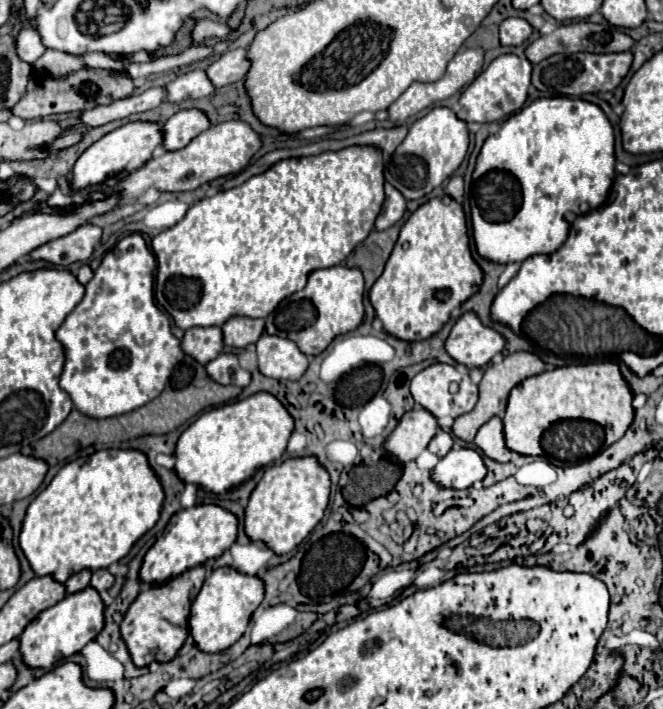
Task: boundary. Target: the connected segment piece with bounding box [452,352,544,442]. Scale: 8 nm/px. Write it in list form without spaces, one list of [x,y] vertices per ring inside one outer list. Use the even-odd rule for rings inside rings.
[[[516,352],[516,354],[510,354],[506,356],[500,364],[492,364],[486,368],[480,384],[478,384],[478,390],[480,390],[480,398],[478,398],[478,404],[474,406],[472,412],[460,416],[454,420],[454,426],[452,426],[452,432],[456,438],[464,440],[464,442],[472,442],[478,428],[482,424],[486,424],[492,416],[502,416],[504,410],[506,410],[506,400],[508,400],[508,394],[510,390],[520,384],[524,378],[530,378],[534,374],[540,374],[544,372],[544,362],[536,356],[536,354],[530,354],[530,352]]]

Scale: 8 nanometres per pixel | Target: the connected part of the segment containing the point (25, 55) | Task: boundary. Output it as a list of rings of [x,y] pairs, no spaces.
[[[28,26],[28,28],[22,28],[18,32],[18,38],[16,38],[16,54],[20,56],[20,60],[32,64],[46,50],[48,48],[44,48],[44,44],[40,40],[40,32],[36,32],[36,26]]]

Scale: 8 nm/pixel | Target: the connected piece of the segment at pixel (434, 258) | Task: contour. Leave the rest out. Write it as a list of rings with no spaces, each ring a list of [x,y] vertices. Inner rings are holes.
[[[450,196],[442,198],[432,198],[426,204],[422,204],[402,226],[396,246],[386,262],[384,272],[380,278],[374,282],[370,288],[370,302],[376,310],[376,318],[382,322],[382,328],[406,342],[416,342],[416,340],[426,340],[432,334],[436,334],[450,318],[450,312],[458,308],[462,302],[466,302],[472,294],[478,292],[478,286],[482,282],[482,270],[480,266],[472,260],[470,254],[470,238],[466,230],[466,216],[462,212],[462,206],[452,200]],[[440,290],[448,290],[446,298],[438,298],[436,294]]]

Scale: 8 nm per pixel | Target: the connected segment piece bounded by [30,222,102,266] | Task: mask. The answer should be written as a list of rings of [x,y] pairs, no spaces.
[[[86,222],[78,230],[32,250],[30,260],[44,260],[54,266],[70,266],[74,262],[86,262],[94,252],[94,246],[100,242],[100,236],[102,230]]]

